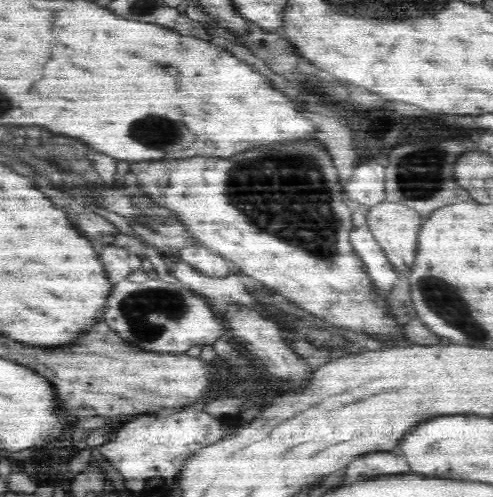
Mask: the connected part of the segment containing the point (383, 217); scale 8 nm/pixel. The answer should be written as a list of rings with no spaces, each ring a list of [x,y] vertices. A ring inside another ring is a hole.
[[[386,199],[377,201],[376,204],[370,205],[367,209],[365,226],[374,235],[399,274],[406,275],[407,278],[407,272],[413,262],[416,232],[418,232],[423,218],[408,205],[400,202],[389,202]]]

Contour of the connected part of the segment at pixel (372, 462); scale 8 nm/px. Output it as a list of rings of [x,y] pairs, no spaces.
[[[394,451],[372,452],[358,456],[348,468],[348,480],[364,478],[364,476],[380,476],[380,474],[402,474],[410,472],[410,465],[404,456],[392,454]]]

